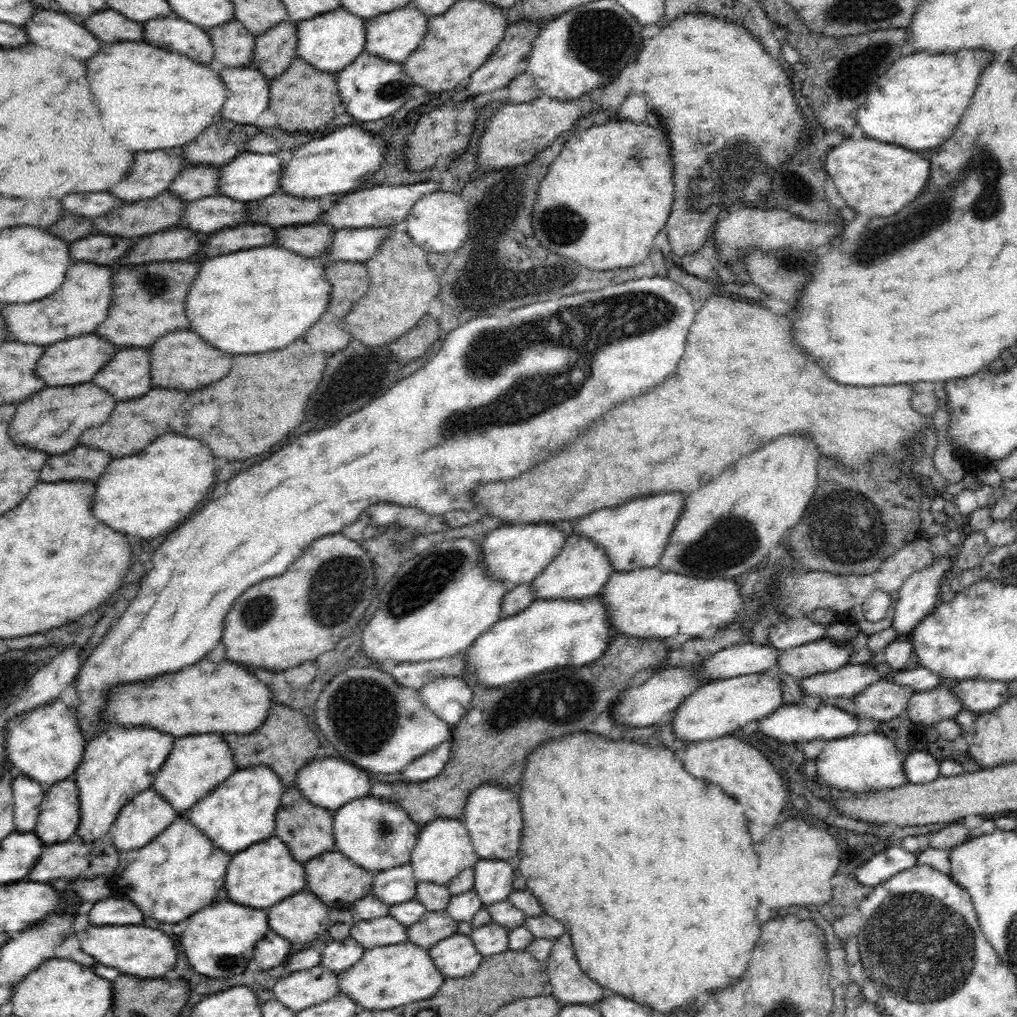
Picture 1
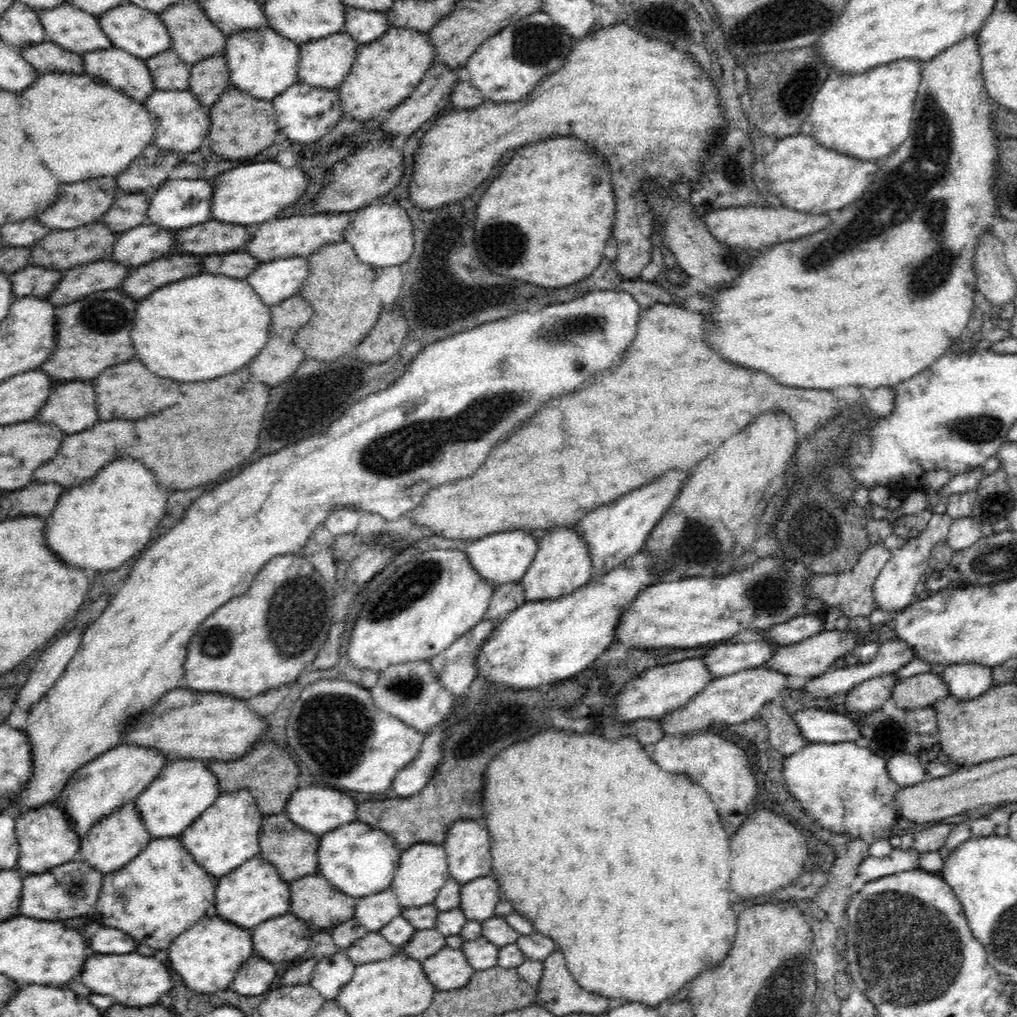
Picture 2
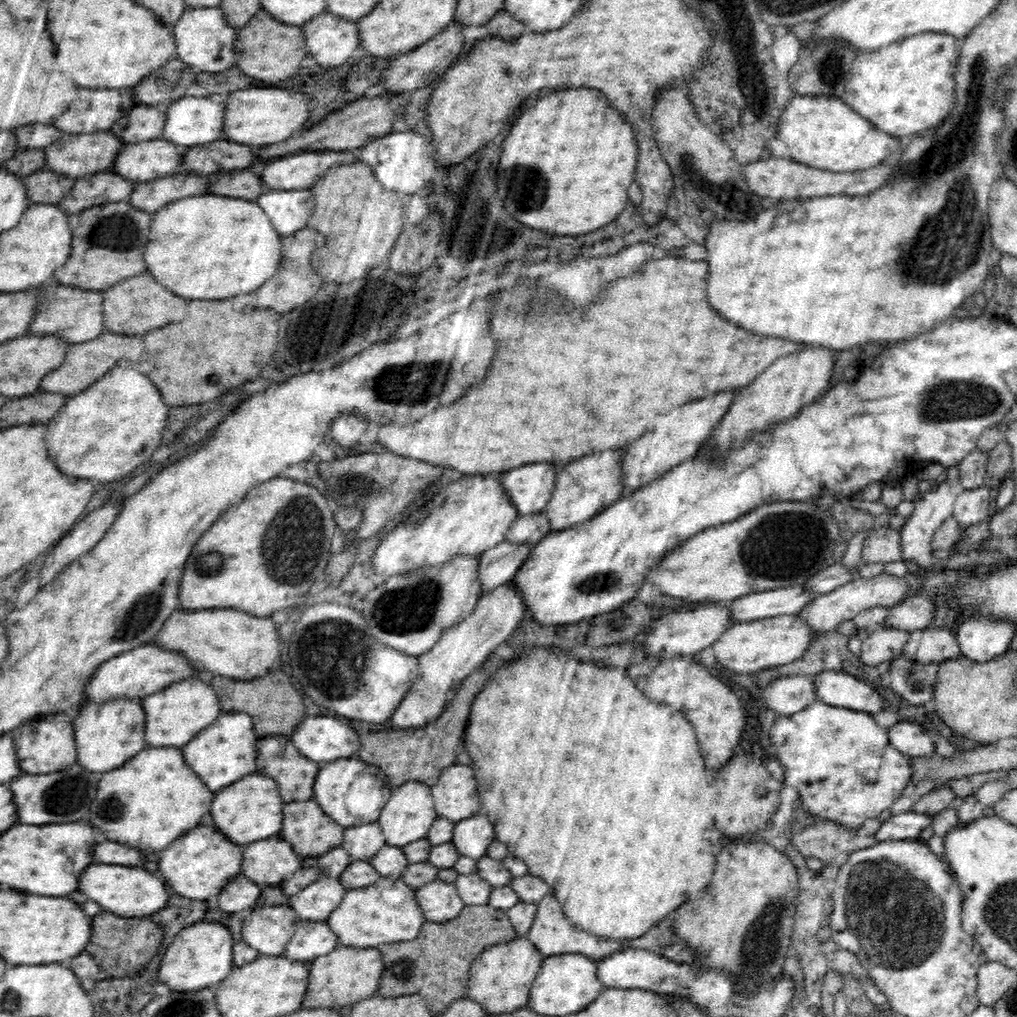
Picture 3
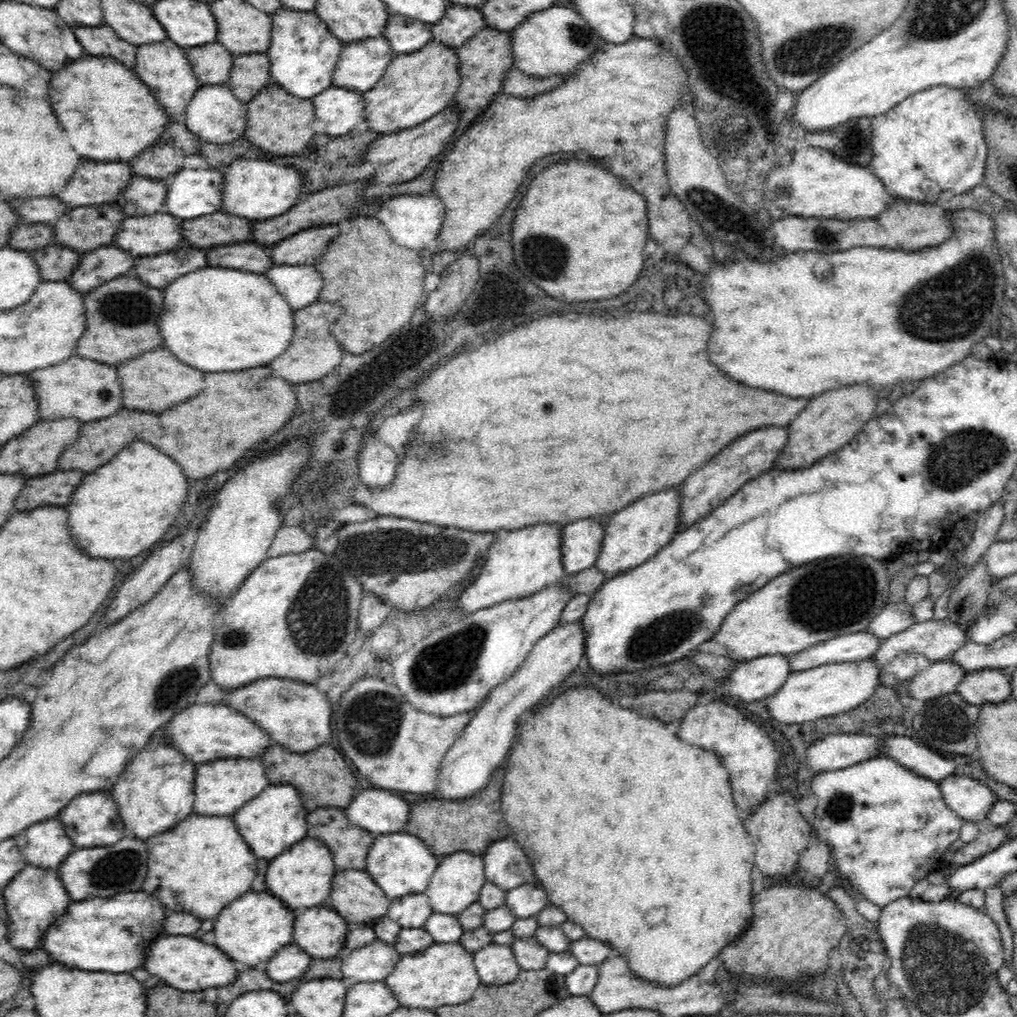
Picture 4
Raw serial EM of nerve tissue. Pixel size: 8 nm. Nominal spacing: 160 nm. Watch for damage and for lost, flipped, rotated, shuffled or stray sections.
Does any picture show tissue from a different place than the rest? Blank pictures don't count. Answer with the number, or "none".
none

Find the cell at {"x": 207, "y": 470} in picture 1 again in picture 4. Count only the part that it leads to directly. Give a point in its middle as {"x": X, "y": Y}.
{"x": 122, "y": 509}

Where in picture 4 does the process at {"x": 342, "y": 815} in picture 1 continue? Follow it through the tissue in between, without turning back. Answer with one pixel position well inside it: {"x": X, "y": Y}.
{"x": 401, "y": 864}

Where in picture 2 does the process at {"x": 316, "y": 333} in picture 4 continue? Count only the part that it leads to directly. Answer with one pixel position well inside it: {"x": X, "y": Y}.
{"x": 274, "y": 366}

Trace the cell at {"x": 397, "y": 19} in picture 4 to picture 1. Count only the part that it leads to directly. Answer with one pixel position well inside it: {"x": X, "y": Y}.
{"x": 433, "y": 0}

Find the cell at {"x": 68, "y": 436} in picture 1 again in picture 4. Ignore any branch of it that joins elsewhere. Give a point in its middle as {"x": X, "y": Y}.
{"x": 37, "y": 453}

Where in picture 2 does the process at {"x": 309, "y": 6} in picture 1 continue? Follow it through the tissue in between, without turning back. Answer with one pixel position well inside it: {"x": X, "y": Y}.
{"x": 234, "y": 13}

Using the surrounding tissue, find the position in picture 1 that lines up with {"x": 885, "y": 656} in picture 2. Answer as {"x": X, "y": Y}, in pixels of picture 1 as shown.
{"x": 916, "y": 654}

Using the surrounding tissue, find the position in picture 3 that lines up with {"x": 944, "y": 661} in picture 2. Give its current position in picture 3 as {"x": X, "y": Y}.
{"x": 945, "y": 632}

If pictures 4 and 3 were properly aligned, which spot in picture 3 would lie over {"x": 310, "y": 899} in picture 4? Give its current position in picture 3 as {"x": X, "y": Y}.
{"x": 267, "y": 828}

